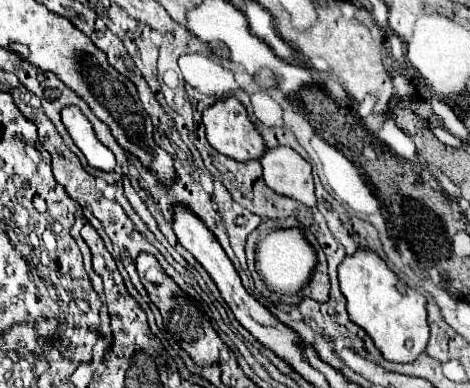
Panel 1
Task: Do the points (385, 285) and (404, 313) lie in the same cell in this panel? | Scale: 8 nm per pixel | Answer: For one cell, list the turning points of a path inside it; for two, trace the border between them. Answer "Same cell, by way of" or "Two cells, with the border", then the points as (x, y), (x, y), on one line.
Same cell, by way of (392, 300)

